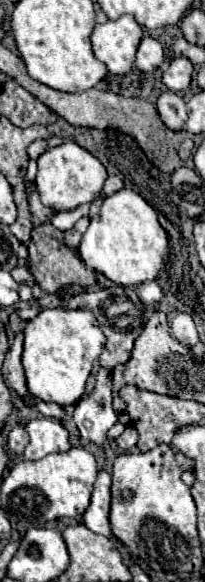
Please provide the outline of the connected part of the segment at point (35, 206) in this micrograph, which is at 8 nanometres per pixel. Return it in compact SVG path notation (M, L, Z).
M26 186L28 194L28 204L30 204L31 220L34 226L49 222L50 218L56 214L56 211L46 207L40 202L36 186Z

